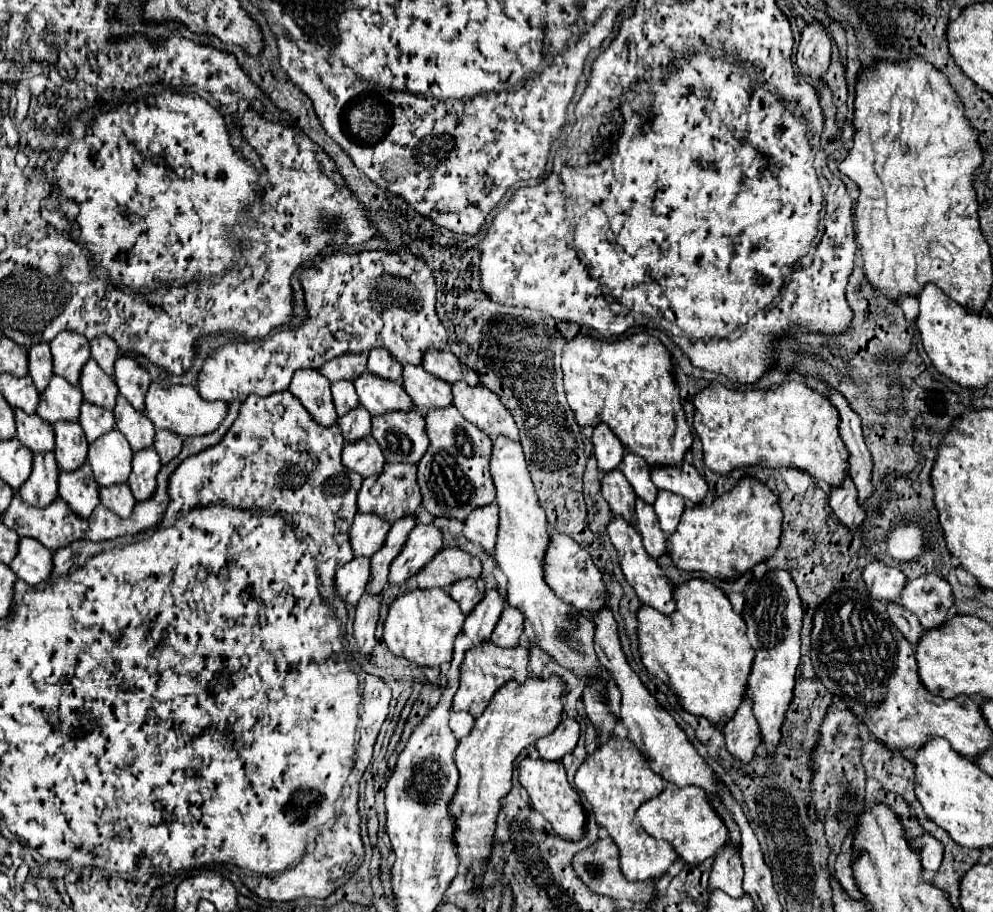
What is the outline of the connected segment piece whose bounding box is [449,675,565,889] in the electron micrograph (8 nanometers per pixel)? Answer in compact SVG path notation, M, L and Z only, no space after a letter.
M551 675L547 681L543 679L527 679L525 683L505 683L491 699L483 715L475 721L471 733L459 741L459 747L455 751L455 765L459 771L459 785L455 789L455 795L449 803L449 815L455 821L455 831L453 831L453 843L457 849L459 865L463 865L471 875L473 875L473 889L481 885L481 877L485 873L487 861L491 857L491 847L493 847L493 833L495 833L495 821L501 811L501 799L511 791L511 775L513 775L513 761L519 757L519 753L535 743L537 739L549 735L557 723L561 721L563 713L563 703L561 703L561 693L565 685L559 677Z

